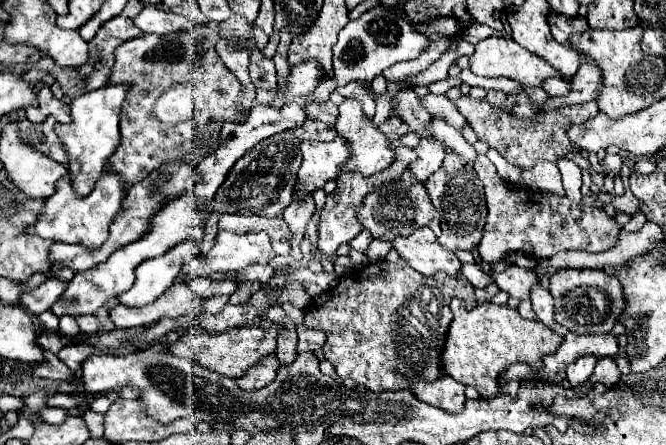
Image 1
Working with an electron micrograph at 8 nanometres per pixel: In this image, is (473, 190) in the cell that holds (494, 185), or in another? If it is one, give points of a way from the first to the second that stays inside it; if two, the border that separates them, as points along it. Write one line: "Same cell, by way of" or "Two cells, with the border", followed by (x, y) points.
Two cells, with the border (473, 164), (477, 176), (481, 179), (481, 182), (484, 186), (484, 193), (488, 210), (485, 226), (483, 226), (483, 235), (478, 247)

